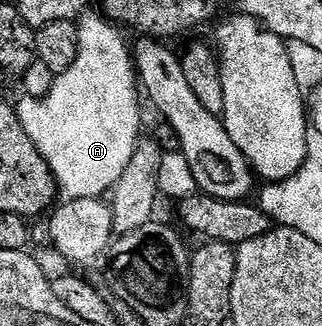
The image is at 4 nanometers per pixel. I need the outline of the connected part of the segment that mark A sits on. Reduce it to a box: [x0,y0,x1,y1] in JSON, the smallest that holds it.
[16,16,142,199]

